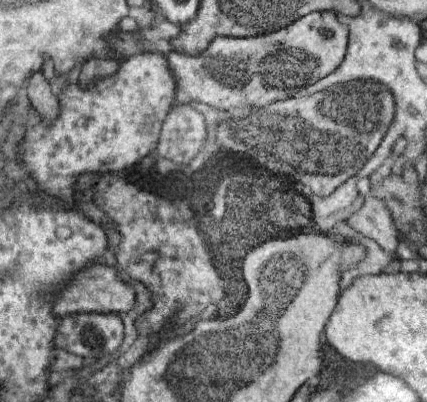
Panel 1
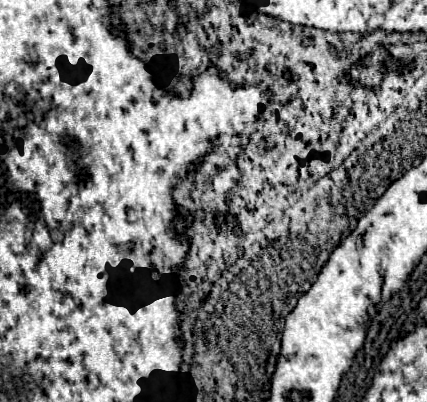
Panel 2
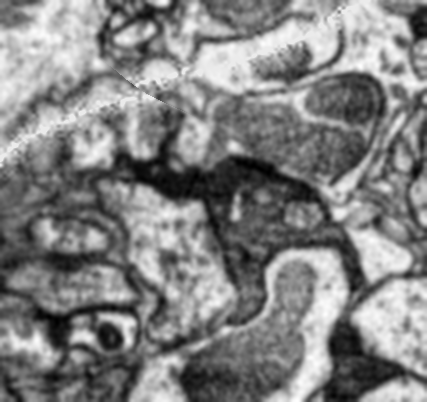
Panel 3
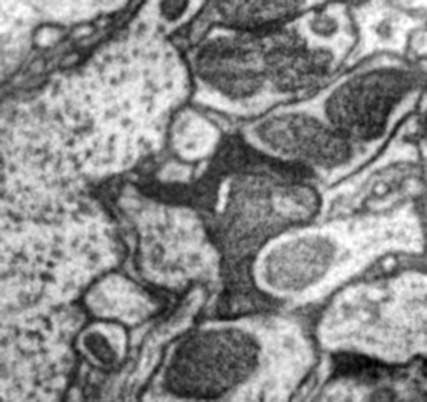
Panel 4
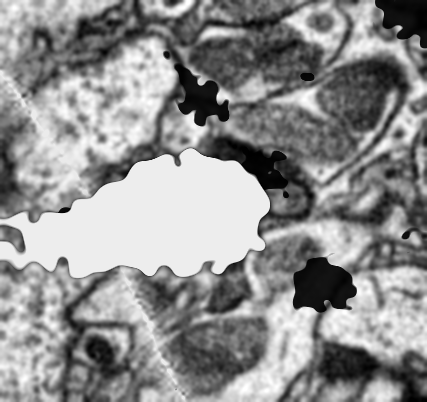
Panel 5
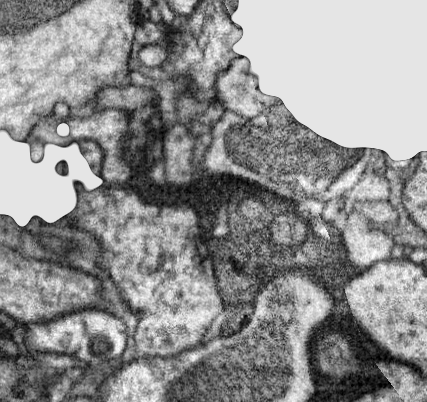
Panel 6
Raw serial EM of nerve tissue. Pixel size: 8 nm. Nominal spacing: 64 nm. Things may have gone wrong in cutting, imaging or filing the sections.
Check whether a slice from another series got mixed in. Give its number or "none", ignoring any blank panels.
2

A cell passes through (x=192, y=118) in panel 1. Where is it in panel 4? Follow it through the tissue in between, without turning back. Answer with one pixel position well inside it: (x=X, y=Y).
(x=192, y=137)

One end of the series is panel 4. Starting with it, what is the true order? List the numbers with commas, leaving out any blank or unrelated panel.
4, 5, 1, 3, 6

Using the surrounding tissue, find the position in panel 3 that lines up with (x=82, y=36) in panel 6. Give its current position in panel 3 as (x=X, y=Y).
(x=58, y=21)

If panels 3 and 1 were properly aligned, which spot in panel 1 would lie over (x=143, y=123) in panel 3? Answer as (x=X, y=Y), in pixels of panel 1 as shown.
(x=126, y=122)

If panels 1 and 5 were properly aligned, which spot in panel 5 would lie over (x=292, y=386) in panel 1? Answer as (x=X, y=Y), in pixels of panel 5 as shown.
(x=288, y=378)

